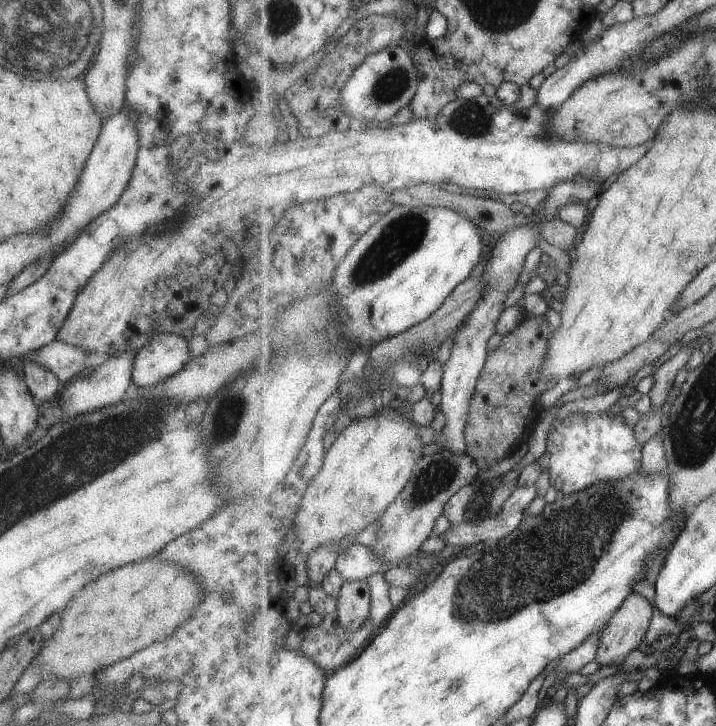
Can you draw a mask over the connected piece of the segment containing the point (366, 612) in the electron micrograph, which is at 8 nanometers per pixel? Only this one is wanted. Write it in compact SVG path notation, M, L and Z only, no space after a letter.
M367 580L345 581L338 598L337 617L349 630L357 630L370 618L372 590Z

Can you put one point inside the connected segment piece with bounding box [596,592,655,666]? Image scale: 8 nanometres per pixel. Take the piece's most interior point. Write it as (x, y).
(627, 628)

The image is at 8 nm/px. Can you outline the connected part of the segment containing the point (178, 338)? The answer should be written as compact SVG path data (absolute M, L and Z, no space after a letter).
M159 332L135 352L132 387L151 386L179 371L190 361L189 342L181 333Z

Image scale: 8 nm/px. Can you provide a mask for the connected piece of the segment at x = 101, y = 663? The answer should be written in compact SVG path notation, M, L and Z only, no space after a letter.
M143 560L115 568L111 572L100 574L81 592L72 596L68 606L59 612L59 626L55 628L53 636L49 640L42 640L41 650L37 652L37 656L33 656L31 664L38 667L40 681L45 680L47 676L63 678L68 682L79 676L89 676L169 636L179 624L183 624L183 620L187 620L197 602L199 582L195 580L195 576L187 574L173 562L167 564L161 560Z

